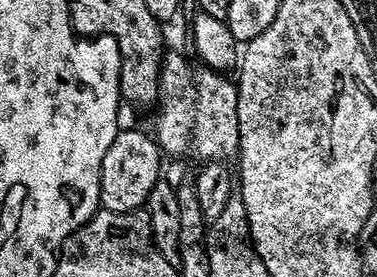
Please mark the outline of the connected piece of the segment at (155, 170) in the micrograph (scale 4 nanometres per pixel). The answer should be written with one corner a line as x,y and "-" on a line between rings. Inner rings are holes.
123,128
112,139
108,155
100,167
100,205
101,208
117,213
131,213
133,209
143,208
156,183
163,176
162,160
164,154
157,141
149,132

